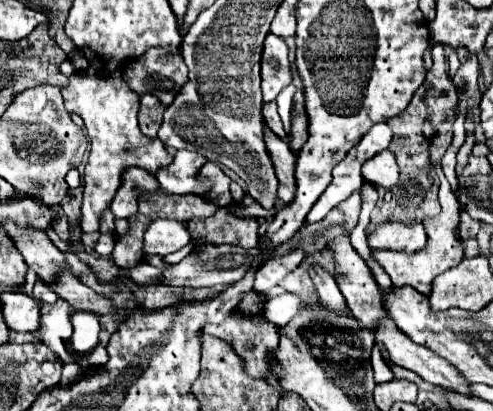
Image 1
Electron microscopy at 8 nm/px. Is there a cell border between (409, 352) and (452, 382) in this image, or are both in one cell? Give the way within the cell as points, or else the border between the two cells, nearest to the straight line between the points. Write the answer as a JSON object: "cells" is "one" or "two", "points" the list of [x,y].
{"cells":"one","points":[[438,379],[452,383]]}

